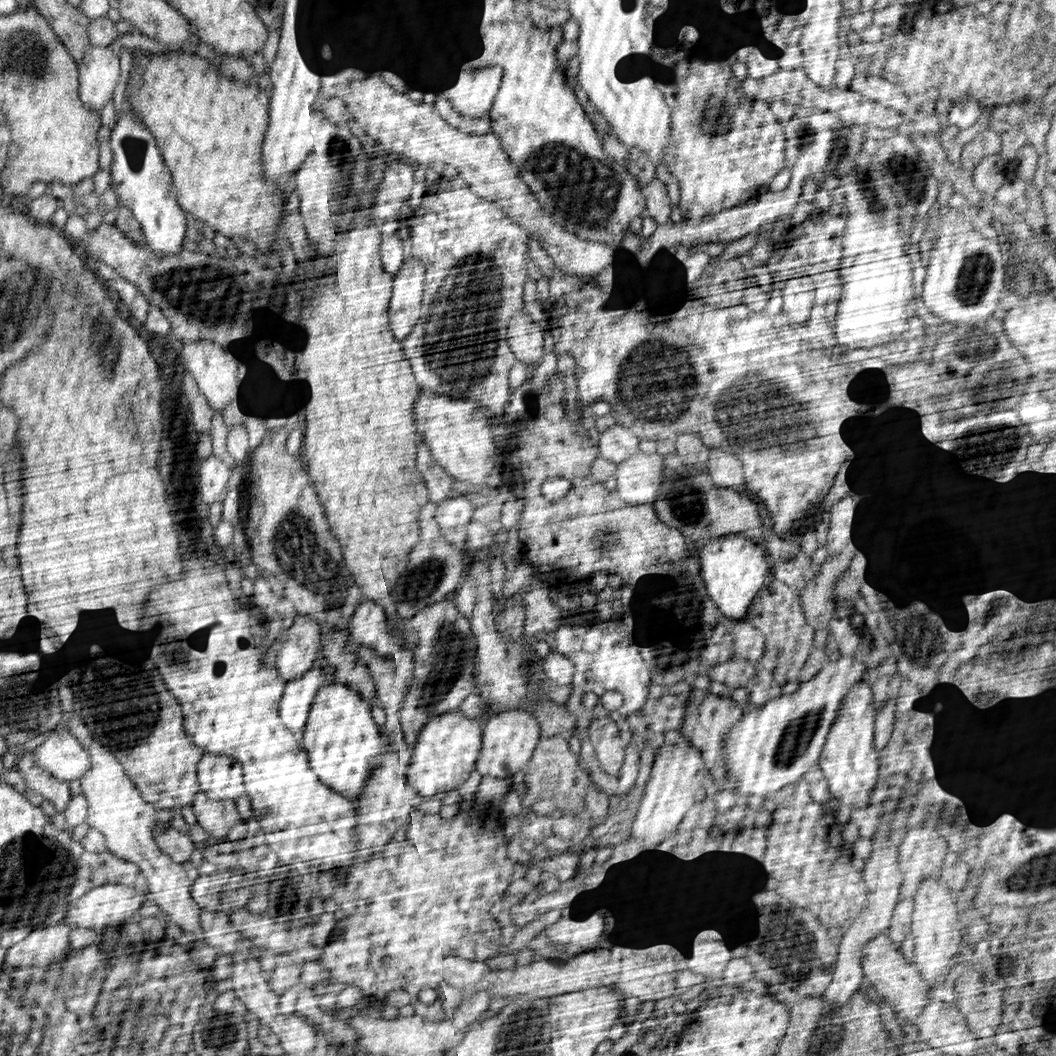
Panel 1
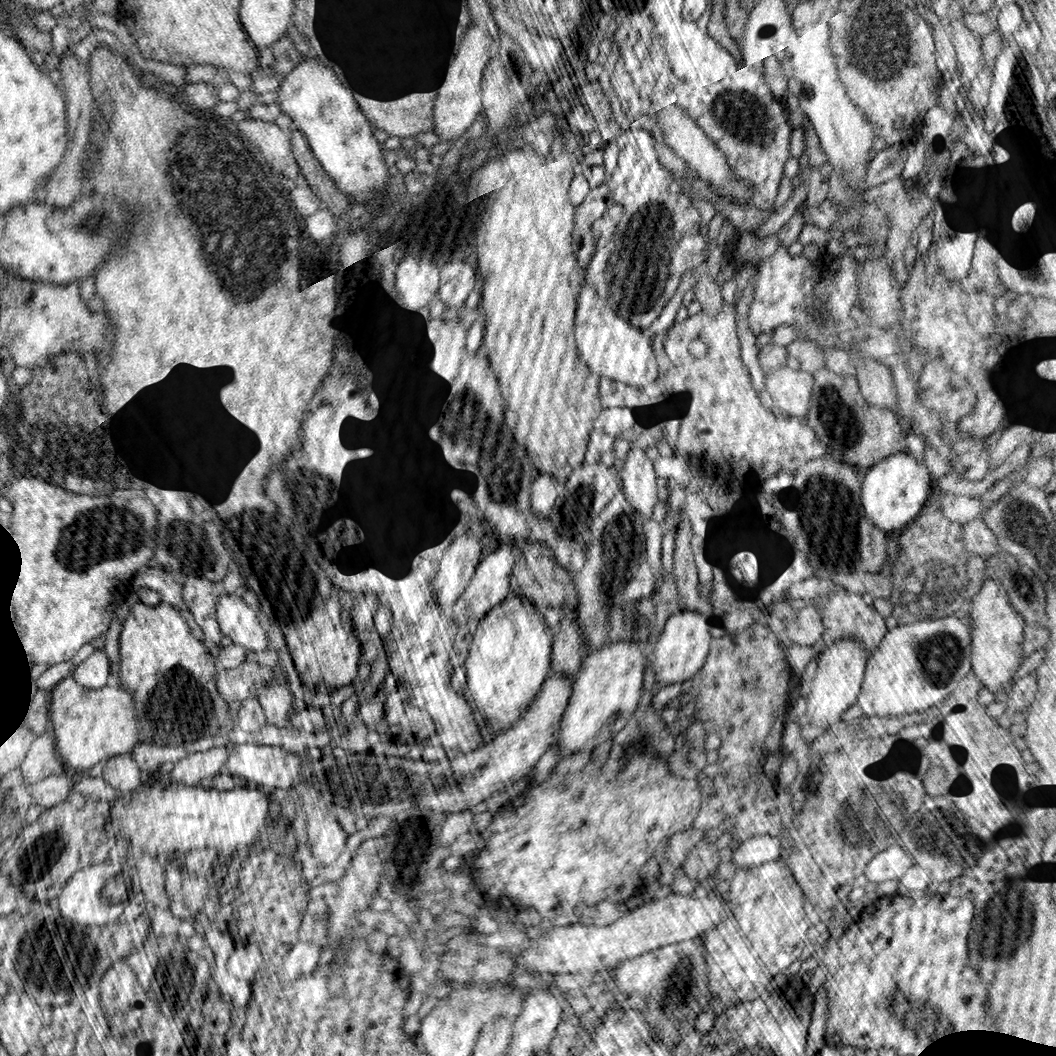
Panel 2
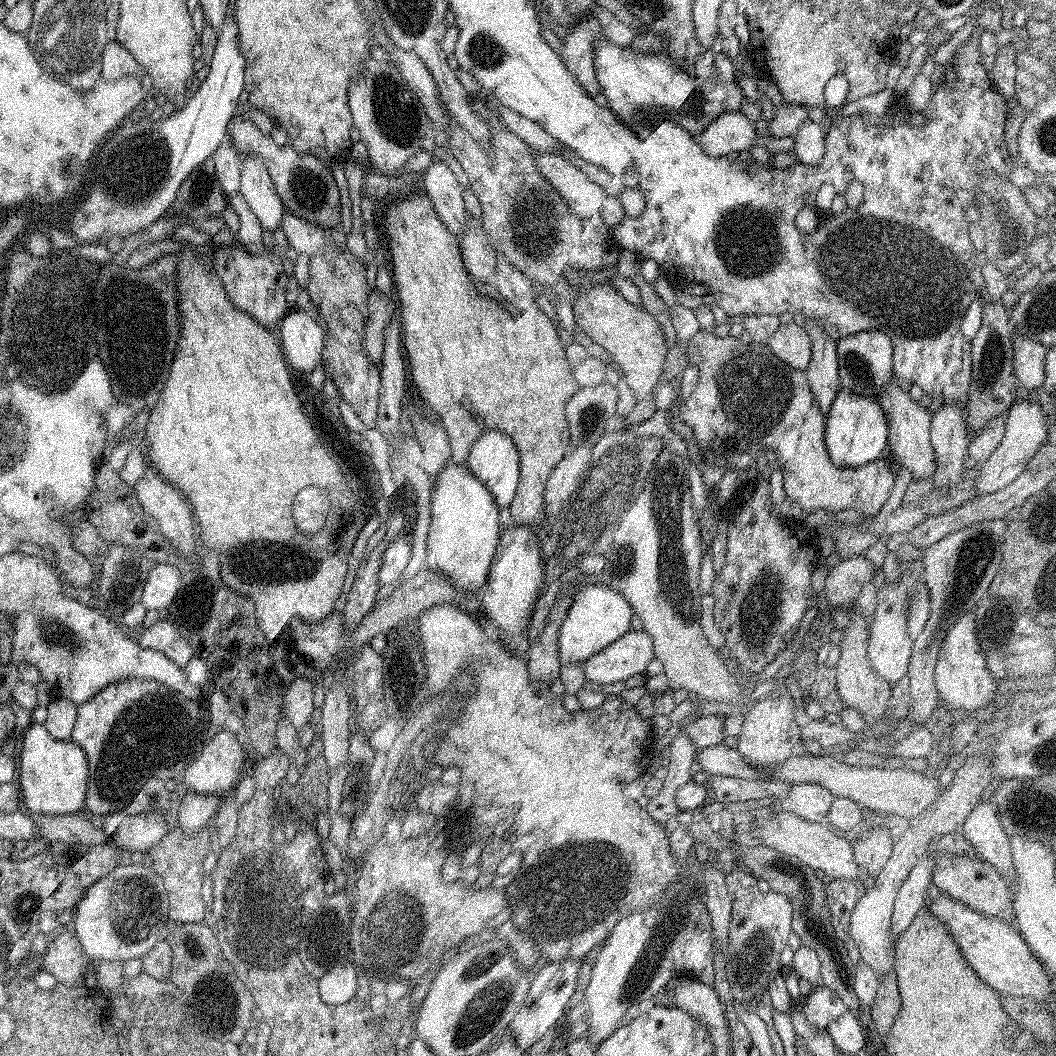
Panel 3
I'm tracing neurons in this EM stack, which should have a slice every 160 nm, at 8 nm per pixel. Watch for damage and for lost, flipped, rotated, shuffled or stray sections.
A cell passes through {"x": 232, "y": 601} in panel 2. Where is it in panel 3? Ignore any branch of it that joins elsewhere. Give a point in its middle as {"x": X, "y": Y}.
{"x": 164, "y": 586}

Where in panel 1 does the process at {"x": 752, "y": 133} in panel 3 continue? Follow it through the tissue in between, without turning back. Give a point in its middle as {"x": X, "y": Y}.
{"x": 414, "y": 130}

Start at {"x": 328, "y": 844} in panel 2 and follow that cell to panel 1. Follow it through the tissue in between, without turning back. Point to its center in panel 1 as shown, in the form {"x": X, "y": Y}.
{"x": 116, "y": 807}

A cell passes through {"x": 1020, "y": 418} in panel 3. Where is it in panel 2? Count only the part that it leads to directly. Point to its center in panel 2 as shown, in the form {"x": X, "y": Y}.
{"x": 922, "y": 660}

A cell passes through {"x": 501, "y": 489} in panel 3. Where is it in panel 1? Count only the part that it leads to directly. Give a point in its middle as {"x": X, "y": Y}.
{"x": 368, "y": 625}

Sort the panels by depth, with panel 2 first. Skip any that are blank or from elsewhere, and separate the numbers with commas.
2, 1, 3

